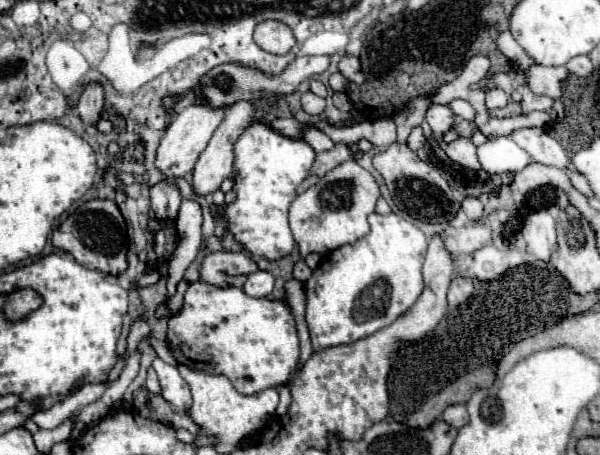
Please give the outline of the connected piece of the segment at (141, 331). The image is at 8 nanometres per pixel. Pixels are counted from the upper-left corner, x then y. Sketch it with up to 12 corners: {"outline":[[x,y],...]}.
{"outline":[[144,320],[131,324],[127,337],[127,356],[137,348],[151,329]]}

